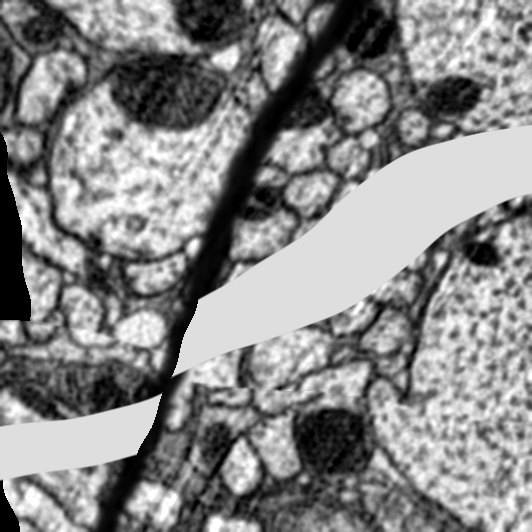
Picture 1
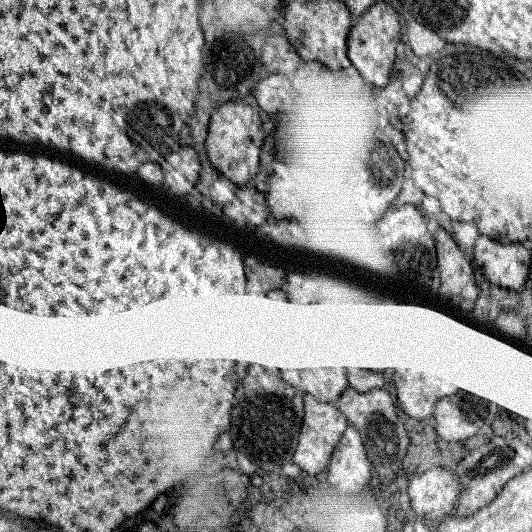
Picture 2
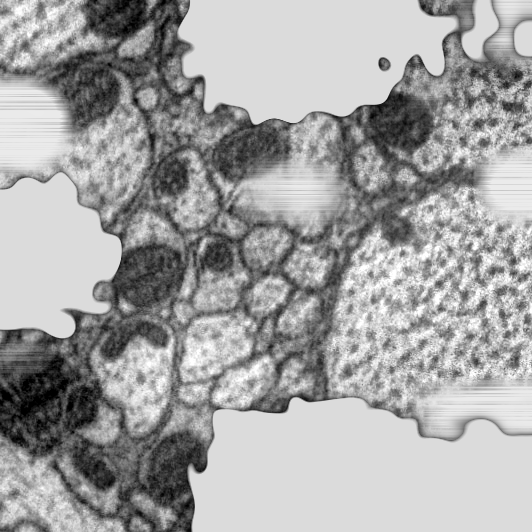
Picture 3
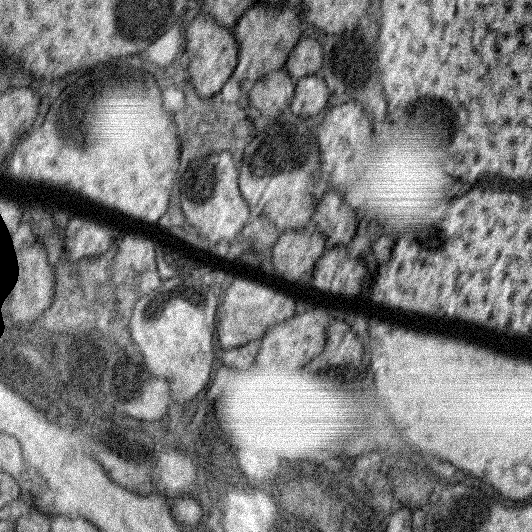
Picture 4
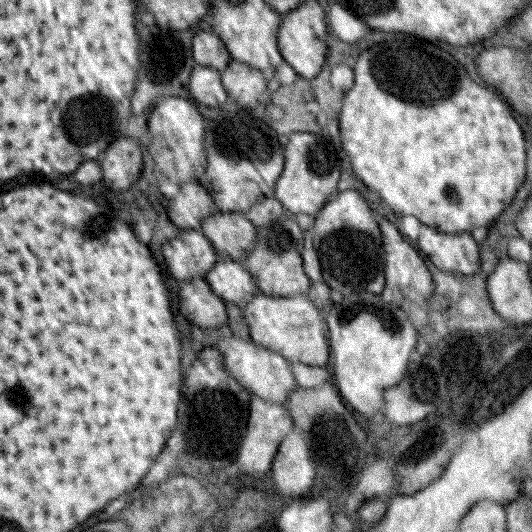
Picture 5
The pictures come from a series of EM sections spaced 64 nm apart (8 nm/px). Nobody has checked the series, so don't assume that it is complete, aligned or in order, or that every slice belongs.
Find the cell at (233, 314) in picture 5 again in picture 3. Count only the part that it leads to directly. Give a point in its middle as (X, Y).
(266, 336)

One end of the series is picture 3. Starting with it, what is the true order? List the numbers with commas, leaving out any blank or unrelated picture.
3, 5, 4, 2, 1

